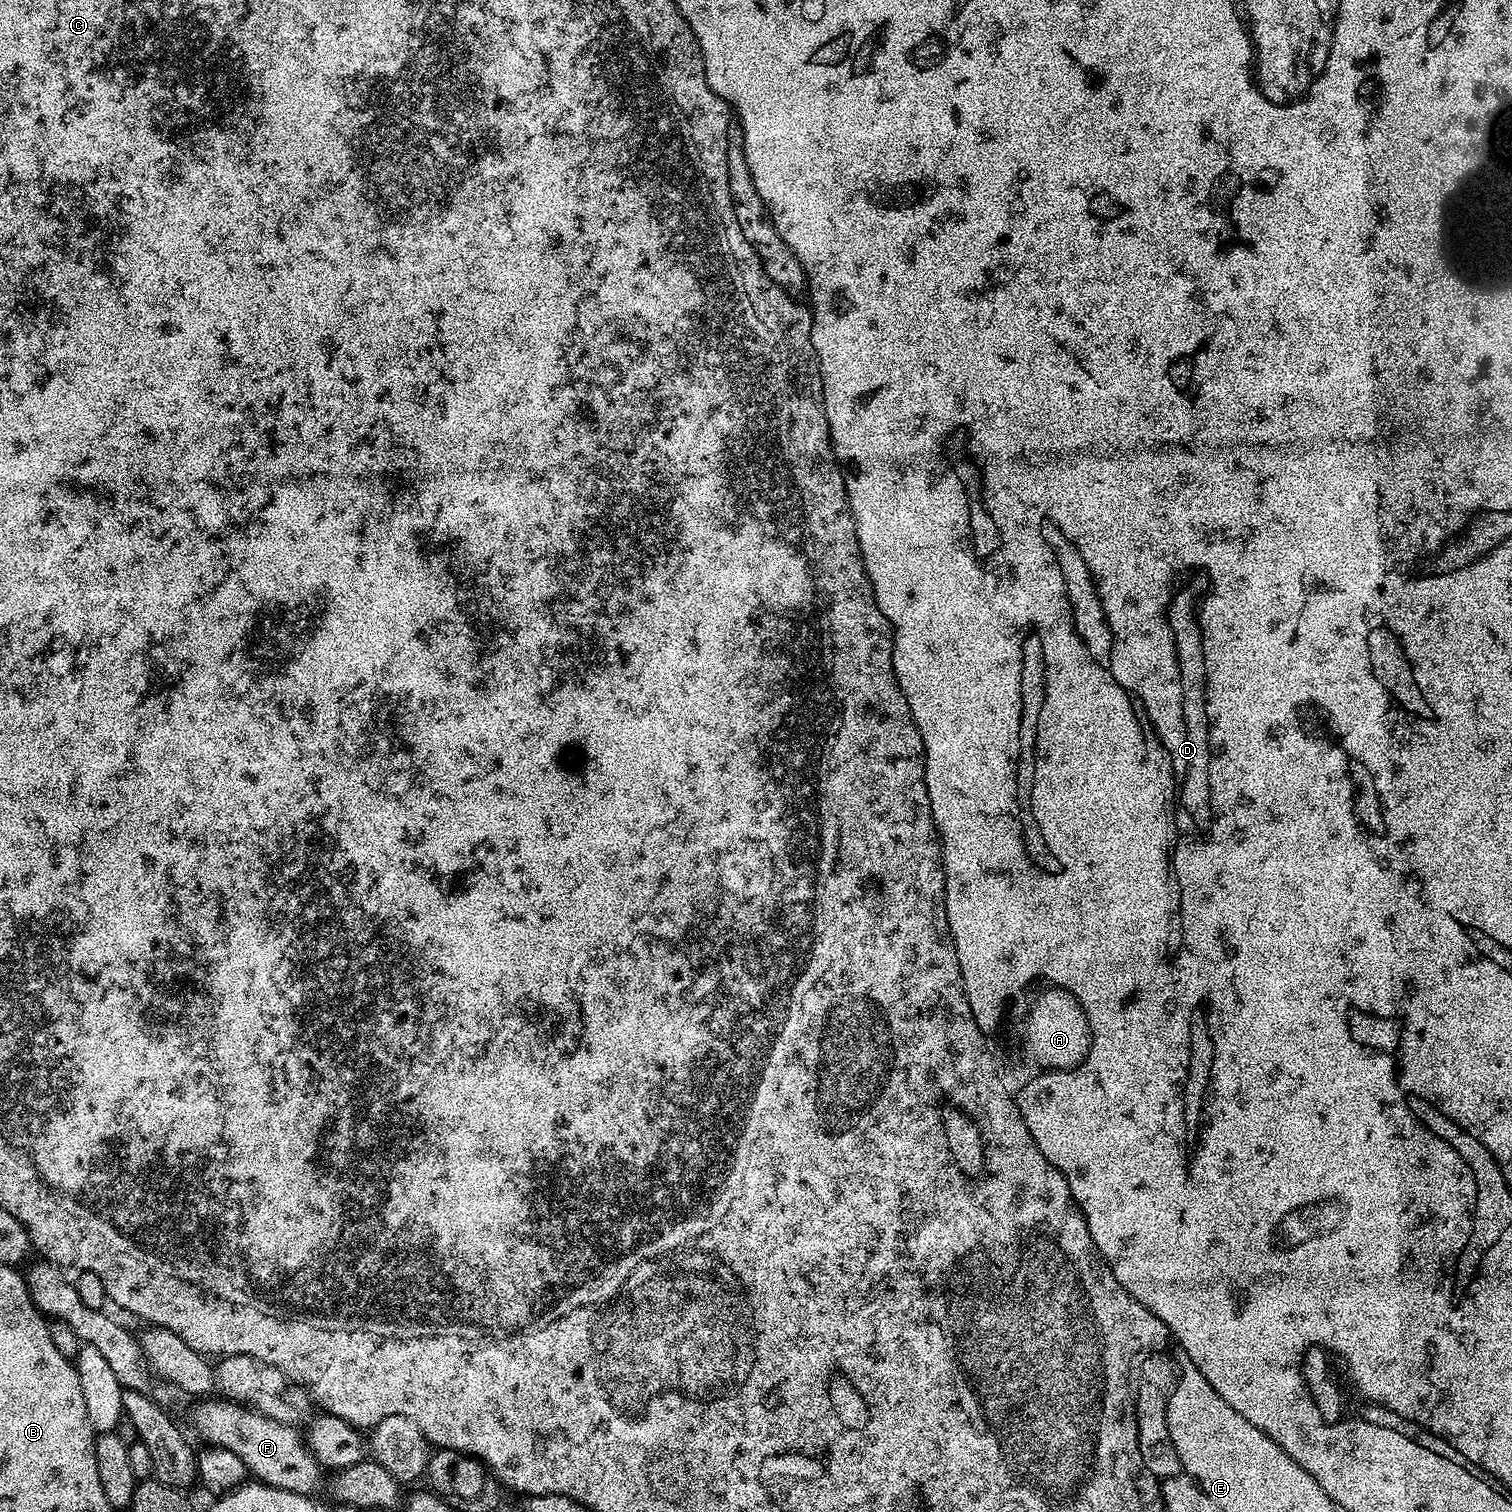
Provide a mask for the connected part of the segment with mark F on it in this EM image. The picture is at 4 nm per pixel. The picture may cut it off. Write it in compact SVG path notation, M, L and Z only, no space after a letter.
M204 1398L199 1401L196 1416L200 1425L196 1432L205 1445L234 1450L242 1462L246 1462L249 1473L259 1483L268 1484L278 1490L290 1490L303 1496L312 1496L320 1488L322 1467L314 1458L307 1443L293 1425L283 1424L243 1405L233 1404L223 1398Z

